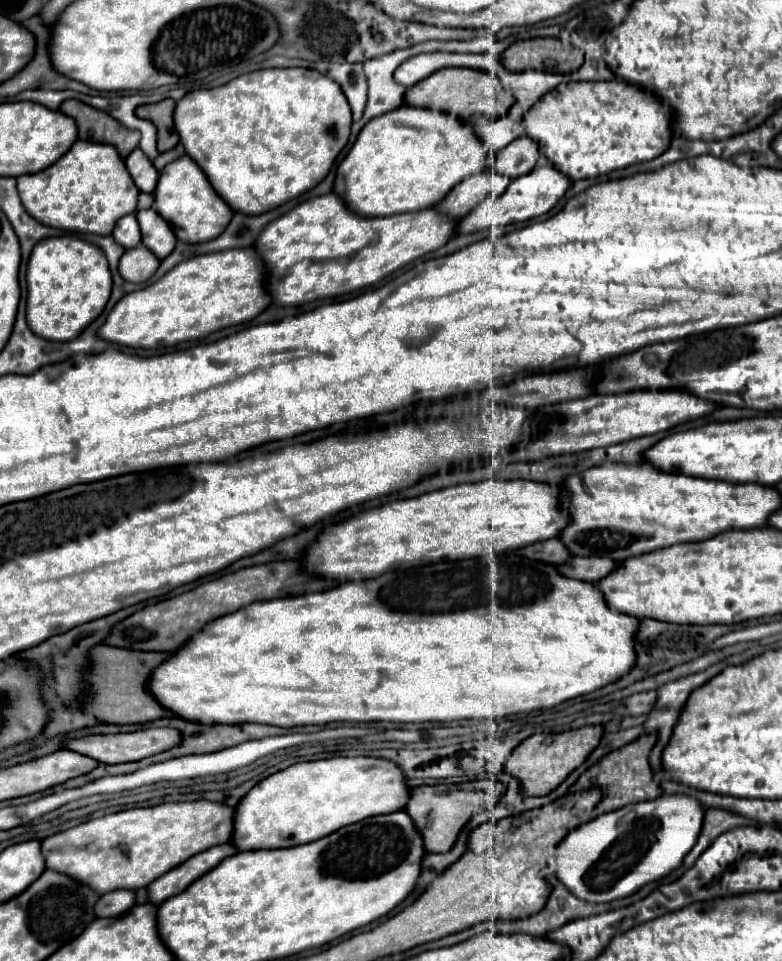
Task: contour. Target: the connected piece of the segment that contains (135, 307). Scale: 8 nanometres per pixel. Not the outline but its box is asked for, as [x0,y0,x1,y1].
[98,249,270,349]

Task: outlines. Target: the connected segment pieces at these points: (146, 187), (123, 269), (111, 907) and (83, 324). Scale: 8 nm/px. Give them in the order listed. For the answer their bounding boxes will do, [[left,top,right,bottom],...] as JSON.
[[126,149,158,193],[118,245,160,283],[94,891,134,919],[26,235,112,341]]

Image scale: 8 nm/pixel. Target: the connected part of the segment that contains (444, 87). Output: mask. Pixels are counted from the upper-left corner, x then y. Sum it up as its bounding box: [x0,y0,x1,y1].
[404,69,514,125]

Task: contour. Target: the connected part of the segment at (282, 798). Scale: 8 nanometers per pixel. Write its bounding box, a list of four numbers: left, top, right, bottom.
[230,757,408,851]

